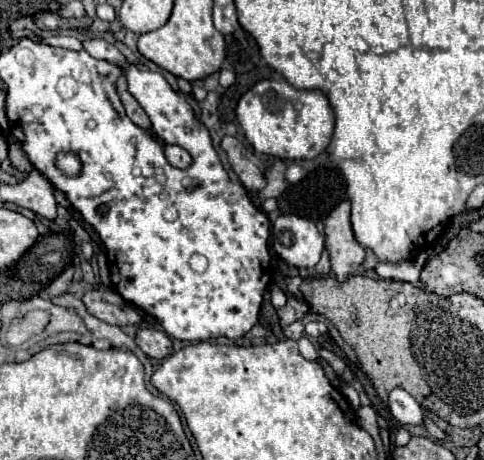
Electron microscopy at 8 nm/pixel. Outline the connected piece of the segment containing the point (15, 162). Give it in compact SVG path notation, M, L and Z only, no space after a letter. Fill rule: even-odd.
M9 143L9 161L17 171L23 171L23 173L29 173L33 169L33 165L27 161L25 153L21 151L21 145L17 145L17 143Z

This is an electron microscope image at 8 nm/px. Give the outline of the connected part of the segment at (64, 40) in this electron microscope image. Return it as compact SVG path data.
M47 37L45 41L53 47L63 47L63 49L71 49L71 51L81 51L83 49L83 43L75 37Z

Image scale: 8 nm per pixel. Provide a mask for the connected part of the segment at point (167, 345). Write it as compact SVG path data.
M139 329L139 333L135 335L135 341L139 345L139 349L151 357L151 359L165 359L173 353L173 343L169 339L167 333L163 331L155 331L155 329Z

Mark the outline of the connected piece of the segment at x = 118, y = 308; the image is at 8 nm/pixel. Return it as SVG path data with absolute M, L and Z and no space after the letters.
M93 289L83 295L83 303L91 315L97 319L125 327L125 325L139 325L143 319L135 307L131 307L119 293L113 289Z

